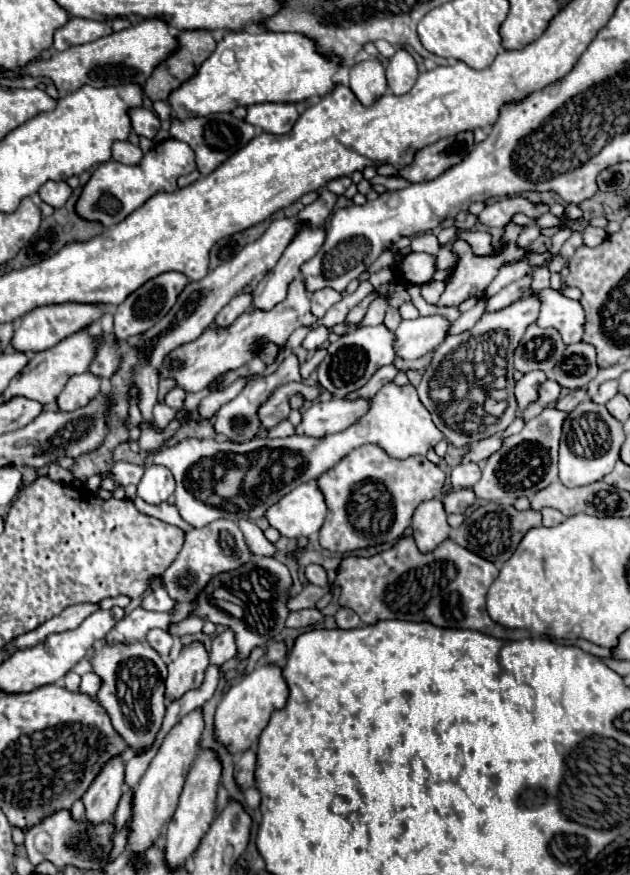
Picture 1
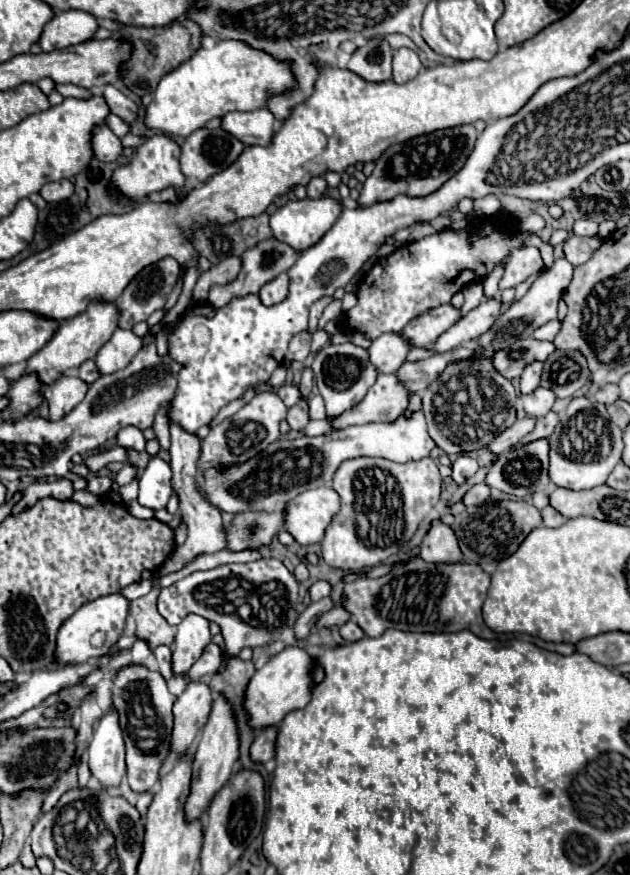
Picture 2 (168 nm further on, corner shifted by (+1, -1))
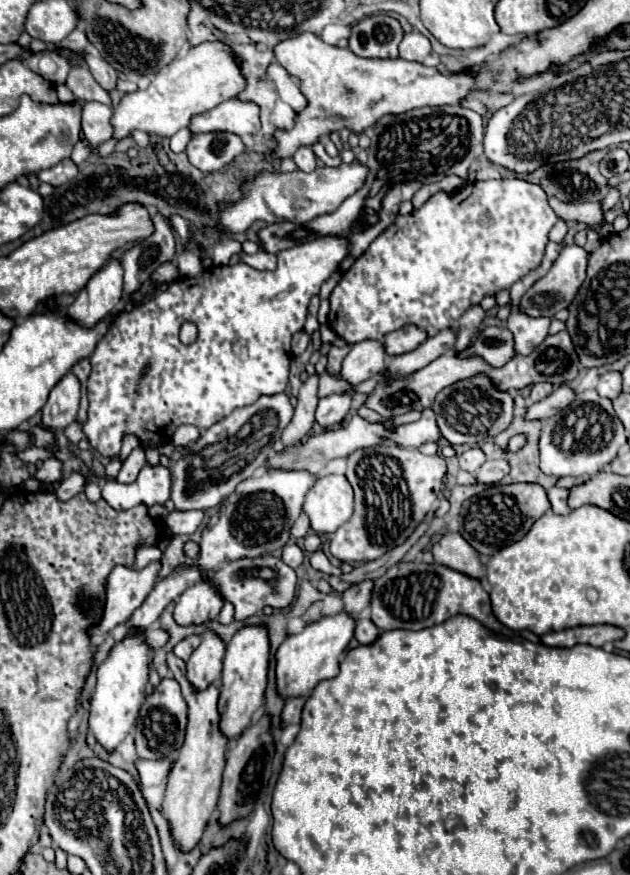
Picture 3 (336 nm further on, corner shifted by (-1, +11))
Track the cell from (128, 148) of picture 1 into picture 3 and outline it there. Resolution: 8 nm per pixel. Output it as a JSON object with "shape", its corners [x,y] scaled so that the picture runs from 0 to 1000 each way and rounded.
{"shape":[[[132,117],[129,144],[132,144],[132,155],[144,165],[160,165],[173,160],[179,155],[176,121],[160,119],[160,117]]]}

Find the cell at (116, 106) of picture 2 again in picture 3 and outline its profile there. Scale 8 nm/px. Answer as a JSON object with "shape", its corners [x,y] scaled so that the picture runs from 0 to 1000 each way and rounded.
{"shape":[[[135,59],[135,73],[138,78],[144,80],[148,89],[167,101],[167,103],[179,103],[183,101],[183,94],[186,94],[186,82],[157,64],[157,62],[144,62],[144,59]]]}

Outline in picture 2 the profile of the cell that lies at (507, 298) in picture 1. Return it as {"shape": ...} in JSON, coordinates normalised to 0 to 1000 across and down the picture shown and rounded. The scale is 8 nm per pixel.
{"shape":[[[792,338],[776,343],[770,341],[757,352],[741,357],[710,379],[697,384],[697,389],[690,391],[690,400],[710,402],[725,395],[738,395],[751,391],[779,375],[779,370],[789,366],[792,359],[795,359],[795,341]]]}

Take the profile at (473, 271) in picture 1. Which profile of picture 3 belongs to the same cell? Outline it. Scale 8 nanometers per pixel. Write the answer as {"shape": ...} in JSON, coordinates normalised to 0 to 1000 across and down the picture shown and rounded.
{"shape":[[[643,373],[630,379],[621,379],[608,386],[608,398],[617,407],[633,407],[659,400],[668,391],[678,389],[678,382],[659,373]]]}

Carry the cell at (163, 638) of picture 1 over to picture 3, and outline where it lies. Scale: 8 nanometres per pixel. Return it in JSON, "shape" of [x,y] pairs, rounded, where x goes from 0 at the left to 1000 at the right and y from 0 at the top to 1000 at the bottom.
{"shape":[[[268,745],[265,759],[268,759],[268,766],[275,768],[275,775],[287,782],[290,795],[300,807],[300,825],[297,825],[294,850],[284,857],[284,864],[268,885],[268,896],[265,896],[256,930],[262,933],[268,949],[271,949],[275,958],[281,960],[284,969],[297,974],[316,962],[322,946],[335,937],[338,923],[344,921],[363,843],[348,832],[348,823],[351,823],[348,811],[344,811],[344,802],[348,802],[348,793],[351,793],[348,784],[335,782],[335,784],[329,784],[329,789],[310,789],[303,784],[303,779],[297,779],[294,757],[287,752],[281,752],[275,745]]]}

